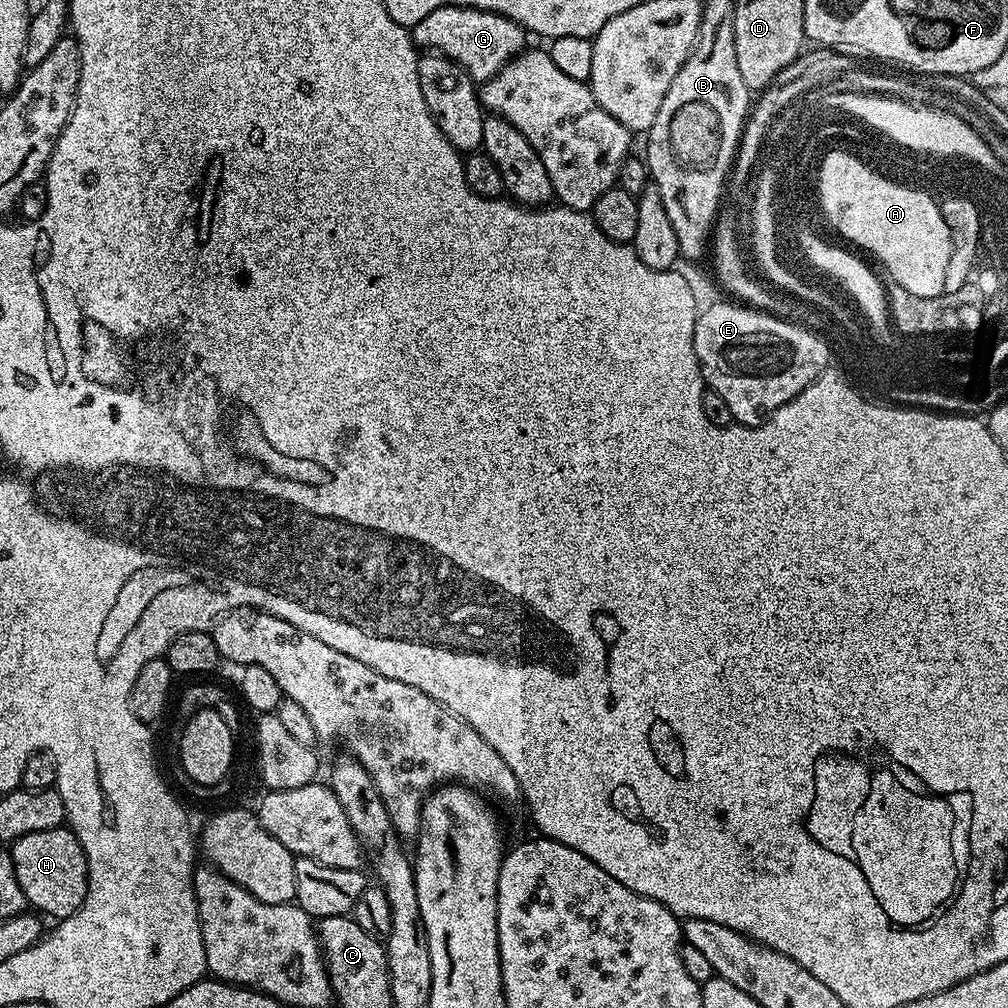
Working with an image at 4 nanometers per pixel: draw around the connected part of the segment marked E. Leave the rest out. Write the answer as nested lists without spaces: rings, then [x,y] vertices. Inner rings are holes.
[[[720,298],[717,304],[710,305],[705,312],[703,309],[697,315],[694,326],[694,350],[700,363],[700,372],[704,375],[705,385],[726,401],[726,406],[730,406],[730,414],[737,425],[750,428],[763,424],[779,408],[786,406],[786,402],[802,394],[806,386],[825,375],[829,367],[828,358],[830,359],[830,344],[813,329],[801,328],[799,324],[779,320],[728,298]]]

